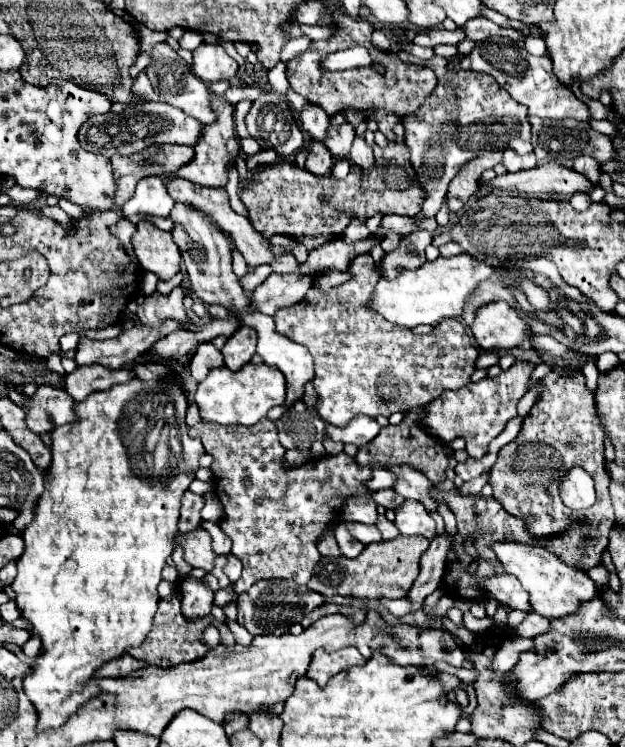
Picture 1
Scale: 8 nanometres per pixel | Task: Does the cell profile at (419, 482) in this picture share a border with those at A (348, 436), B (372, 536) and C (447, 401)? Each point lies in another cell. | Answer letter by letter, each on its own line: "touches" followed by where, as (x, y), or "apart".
A: apart
B: apart
C: apart

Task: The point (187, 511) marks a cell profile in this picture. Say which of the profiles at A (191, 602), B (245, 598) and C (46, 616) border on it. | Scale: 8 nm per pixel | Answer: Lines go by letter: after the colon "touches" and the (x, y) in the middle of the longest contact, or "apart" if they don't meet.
A: apart
B: apart
C: touches (179, 510)

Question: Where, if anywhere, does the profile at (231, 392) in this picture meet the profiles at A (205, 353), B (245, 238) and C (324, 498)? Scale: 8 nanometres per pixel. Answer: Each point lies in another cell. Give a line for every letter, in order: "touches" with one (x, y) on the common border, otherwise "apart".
A: touches (209, 372)
B: apart
C: touches (225, 424)

